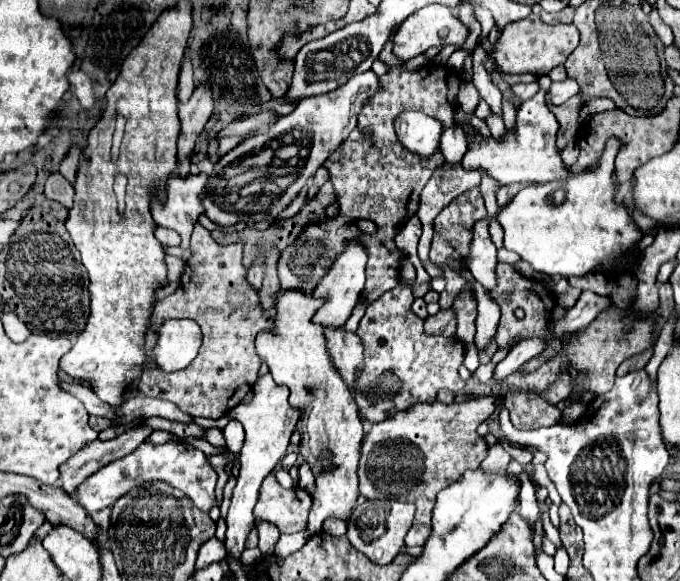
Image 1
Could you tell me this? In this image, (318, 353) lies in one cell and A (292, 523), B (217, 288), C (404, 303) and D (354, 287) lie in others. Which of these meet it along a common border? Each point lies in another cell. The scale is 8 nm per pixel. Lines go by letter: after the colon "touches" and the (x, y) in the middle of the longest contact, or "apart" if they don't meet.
A: touches (308, 513)
B: touches (256, 337)
C: touches (358, 409)
D: touches (317, 310)

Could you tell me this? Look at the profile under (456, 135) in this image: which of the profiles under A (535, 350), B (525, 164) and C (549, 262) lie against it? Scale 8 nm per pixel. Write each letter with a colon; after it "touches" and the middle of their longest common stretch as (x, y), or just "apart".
A: apart
B: touches (466, 151)
C: apart

